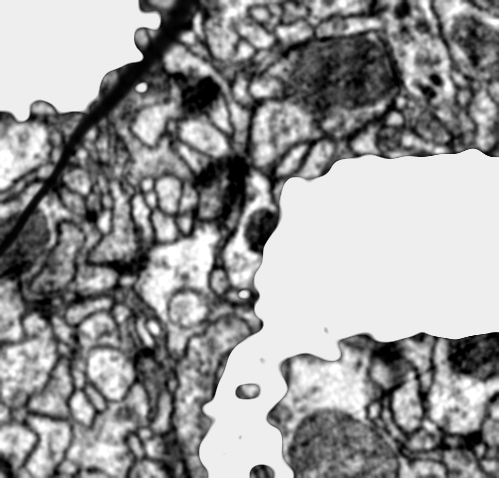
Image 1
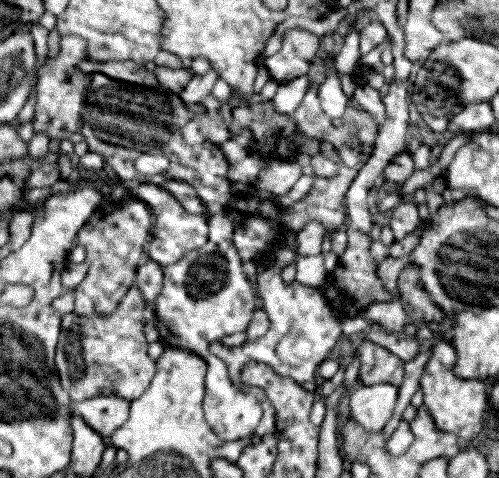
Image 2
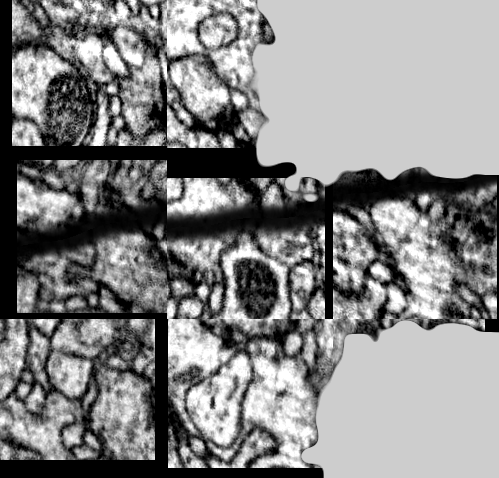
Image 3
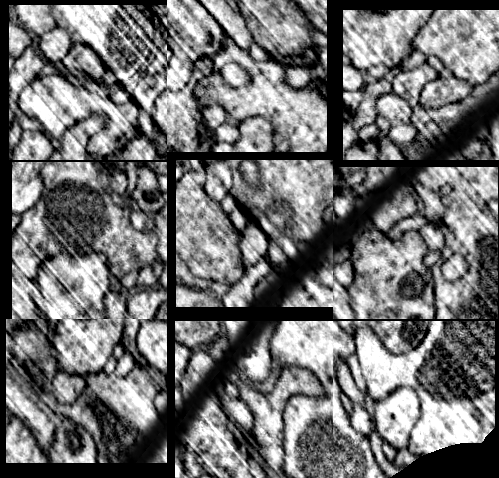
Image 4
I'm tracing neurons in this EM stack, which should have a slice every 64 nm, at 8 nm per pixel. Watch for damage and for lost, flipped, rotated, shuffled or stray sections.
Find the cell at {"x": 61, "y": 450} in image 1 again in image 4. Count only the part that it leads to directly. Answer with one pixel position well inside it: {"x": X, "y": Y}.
{"x": 74, "y": 456}

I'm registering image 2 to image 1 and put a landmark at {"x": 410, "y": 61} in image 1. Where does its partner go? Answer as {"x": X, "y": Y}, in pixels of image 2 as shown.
{"x": 69, "y": 104}

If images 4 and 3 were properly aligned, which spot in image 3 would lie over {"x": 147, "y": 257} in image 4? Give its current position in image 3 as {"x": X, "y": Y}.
{"x": 81, "y": 278}

